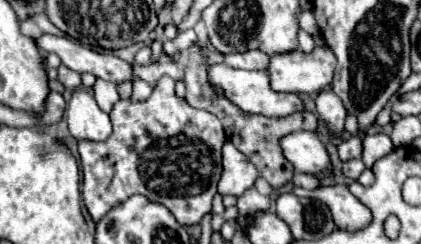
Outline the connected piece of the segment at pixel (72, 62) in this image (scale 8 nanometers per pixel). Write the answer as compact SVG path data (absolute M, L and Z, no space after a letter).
M42 34L36 40L36 46L44 52L58 54L64 66L80 74L90 72L96 78L102 78L114 84L132 80L132 68L128 62L116 56L110 56L110 52L94 52L88 46L82 46L78 40L72 40L69 36Z

